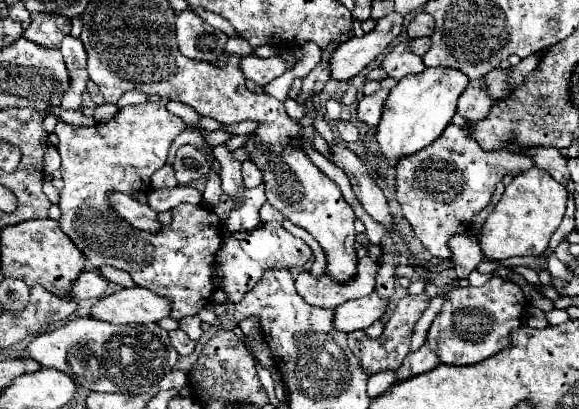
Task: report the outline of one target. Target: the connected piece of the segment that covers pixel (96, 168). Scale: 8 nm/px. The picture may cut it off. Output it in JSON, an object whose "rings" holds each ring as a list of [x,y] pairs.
{"rings":[[[147,102],[139,106],[125,106],[117,112],[117,116],[109,122],[101,122],[97,126],[71,126],[65,122],[57,122],[55,134],[59,136],[57,150],[63,158],[61,162],[61,178],[65,182],[61,190],[61,218],[59,226],[61,230],[77,244],[77,248],[85,254],[85,258],[93,266],[115,266],[125,272],[129,272],[135,280],[137,286],[143,286],[147,290],[157,292],[159,296],[167,296],[171,300],[171,318],[185,318],[185,316],[195,316],[201,308],[205,308],[213,294],[213,262],[215,254],[221,248],[221,220],[215,216],[211,208],[205,206],[191,206],[191,204],[181,204],[173,210],[173,222],[169,228],[163,228],[157,234],[141,232],[127,224],[117,212],[111,210],[109,206],[109,196],[113,192],[123,192],[132,196],[133,190],[138,194],[149,190],[150,179],[153,173],[165,165],[170,146],[185,130],[187,126],[183,120],[167,112],[163,102]]]}

